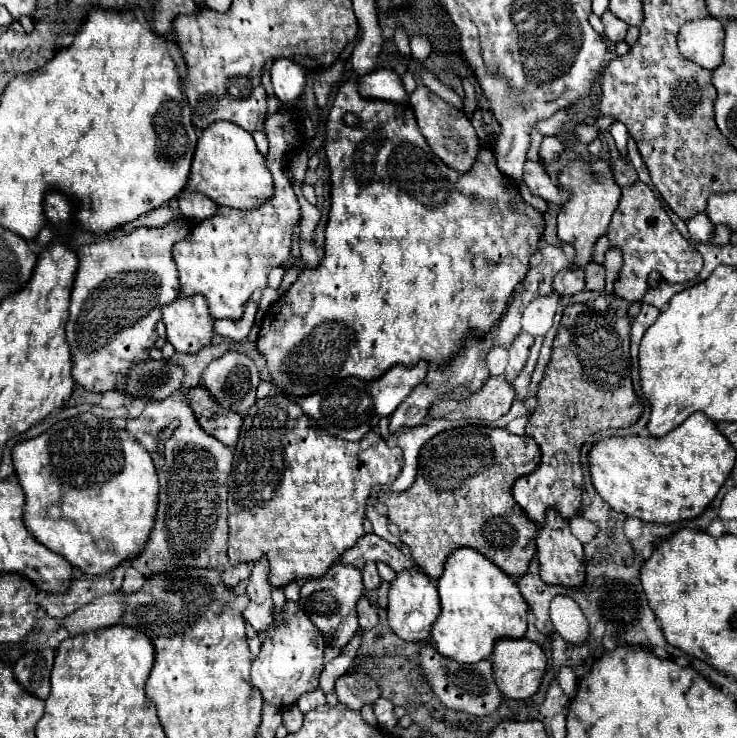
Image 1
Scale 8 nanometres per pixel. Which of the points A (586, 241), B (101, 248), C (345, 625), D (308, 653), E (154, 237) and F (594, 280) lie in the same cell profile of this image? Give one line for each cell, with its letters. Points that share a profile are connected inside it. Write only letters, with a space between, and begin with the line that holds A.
A
B E
C
D
F

